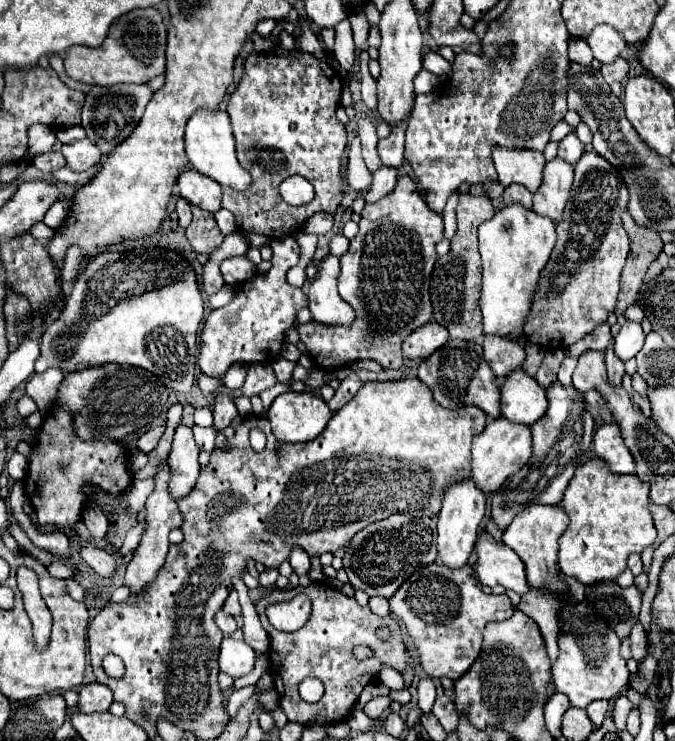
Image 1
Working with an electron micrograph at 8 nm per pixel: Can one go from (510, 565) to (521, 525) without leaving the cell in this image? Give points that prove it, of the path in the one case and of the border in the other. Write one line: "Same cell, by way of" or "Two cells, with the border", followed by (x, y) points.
Two cells, with the border (504, 545), (510, 547), (510, 550), (513, 550), (518, 555), (518, 558), (521, 558), (522, 562), (525, 563), (527, 579), (529, 585), (532, 588)

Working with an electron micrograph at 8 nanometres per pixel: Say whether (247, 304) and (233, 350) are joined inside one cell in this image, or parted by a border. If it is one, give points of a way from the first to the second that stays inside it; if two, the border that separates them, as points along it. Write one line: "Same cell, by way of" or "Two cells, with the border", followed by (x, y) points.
Same cell, by way of (246, 329)

